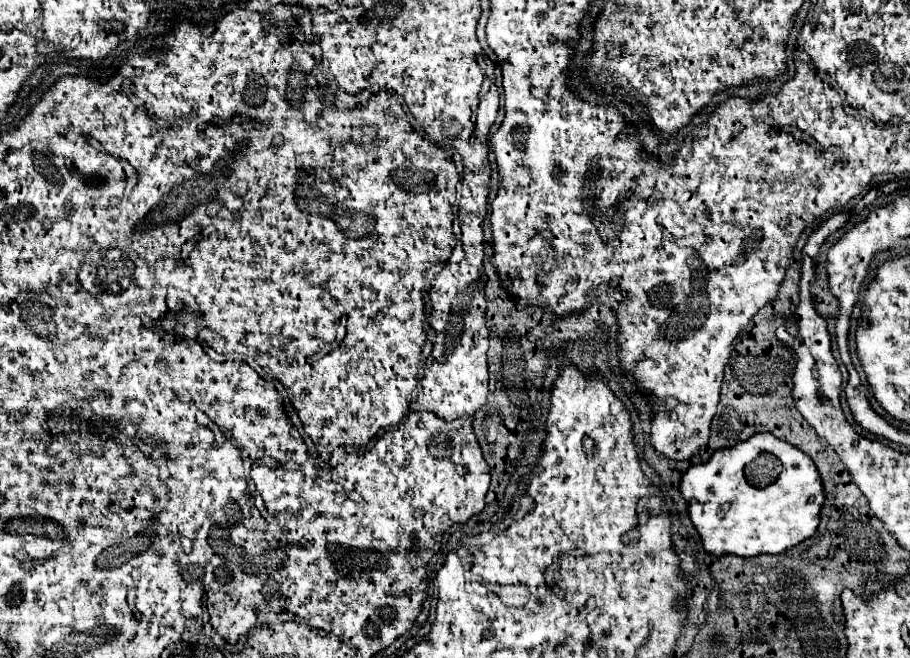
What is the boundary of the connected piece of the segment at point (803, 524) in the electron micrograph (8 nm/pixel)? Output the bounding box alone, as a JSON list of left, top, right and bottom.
[680,433,824,557]

